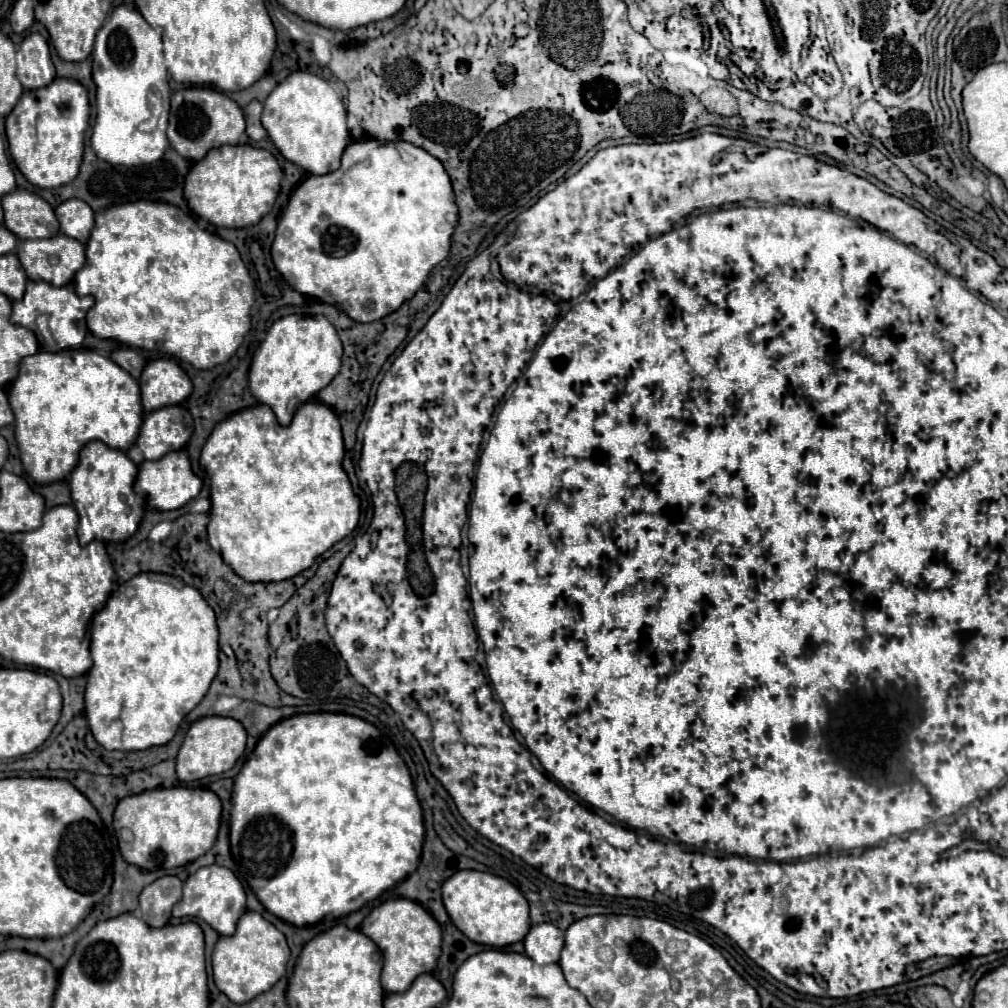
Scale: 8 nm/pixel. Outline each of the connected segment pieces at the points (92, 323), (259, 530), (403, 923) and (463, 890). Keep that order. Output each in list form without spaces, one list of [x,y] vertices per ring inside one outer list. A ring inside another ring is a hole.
[[[140,199],[140,201],[122,203],[122,205],[114,205],[114,207],[108,207],[104,211],[98,211],[96,213],[96,225],[92,229],[88,243],[86,243],[86,263],[76,273],[74,281],[76,281],[76,293],[80,297],[84,297],[84,295],[94,297],[94,305],[86,315],[86,324],[88,330],[94,333],[96,337],[116,339],[116,341],[120,341],[120,343],[124,343],[132,349],[146,349],[146,351],[158,351],[158,353],[164,353],[164,355],[172,355],[176,359],[192,363],[196,369],[210,369],[214,365],[226,363],[236,353],[236,349],[242,345],[244,335],[250,329],[250,307],[254,303],[255,287],[246,265],[242,263],[240,253],[236,251],[236,247],[230,241],[226,241],[226,239],[222,239],[222,237],[218,237],[210,231],[200,229],[192,215],[188,215],[180,207],[164,203],[164,201]]]
[[[306,401],[304,405],[298,407],[298,411],[294,413],[294,419],[290,425],[280,425],[272,413],[272,409],[268,405],[254,405],[248,409],[242,409],[234,415],[230,415],[226,421],[218,423],[214,427],[214,431],[210,433],[206,445],[202,447],[202,457],[200,463],[202,467],[208,471],[210,475],[210,502],[209,511],[210,520],[207,525],[208,542],[212,549],[218,552],[222,559],[246,581],[262,581],[262,583],[270,583],[270,581],[284,581],[290,577],[296,577],[298,573],[302,573],[304,569],[308,569],[316,557],[320,557],[324,551],[328,551],[334,543],[338,543],[340,539],[344,539],[346,535],[350,535],[354,531],[354,527],[358,525],[358,517],[360,517],[360,497],[354,493],[352,483],[342,467],[342,459],[344,459],[344,441],[342,441],[342,429],[340,429],[340,421],[338,415],[332,411],[332,407],[320,403],[320,401]]]
[[[404,897],[384,901],[368,913],[360,931],[366,933],[386,957],[382,967],[382,987],[386,993],[404,993],[412,985],[414,977],[434,971],[440,957],[442,929],[438,921],[416,901]]]
[[[464,869],[454,873],[442,885],[442,901],[454,925],[472,941],[506,947],[522,941],[530,929],[529,904],[526,897],[506,879],[492,873]]]

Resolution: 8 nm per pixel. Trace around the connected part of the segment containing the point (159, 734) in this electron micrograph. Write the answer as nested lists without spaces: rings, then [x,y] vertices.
[[[140,573],[136,577],[132,577],[130,581],[122,583],[118,587],[118,591],[114,591],[110,595],[110,599],[106,601],[104,609],[94,617],[92,621],[92,659],[94,665],[88,671],[88,685],[85,686],[84,691],[84,704],[85,704],[85,717],[88,719],[88,725],[92,729],[94,739],[106,747],[106,749],[120,749],[120,751],[142,751],[148,747],[156,747],[156,745],[166,745],[176,729],[180,727],[182,719],[202,701],[202,697],[206,695],[216,671],[218,671],[218,625],[216,625],[216,617],[212,607],[204,601],[204,597],[200,595],[200,591],[196,591],[194,587],[186,585],[180,577],[168,579],[170,575],[164,573]]]

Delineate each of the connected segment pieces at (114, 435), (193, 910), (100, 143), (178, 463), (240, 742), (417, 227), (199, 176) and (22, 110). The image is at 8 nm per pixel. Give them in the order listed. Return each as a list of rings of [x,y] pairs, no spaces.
[[[64,349],[58,353],[36,353],[20,361],[18,377],[14,379],[10,393],[10,407],[14,411],[16,423],[16,441],[20,447],[20,459],[26,473],[38,483],[58,481],[70,475],[78,463],[80,449],[98,439],[108,447],[126,451],[134,437],[138,435],[138,425],[142,423],[142,403],[140,403],[140,385],[130,373],[118,367],[110,357],[104,357],[90,349]]]
[[[210,865],[198,869],[184,881],[182,899],[174,905],[174,917],[198,917],[204,919],[210,927],[214,927],[220,935],[230,935],[236,929],[238,917],[246,911],[246,893],[238,877],[222,865]]]
[[[120,5],[96,33],[92,59],[92,77],[96,83],[96,123],[90,141],[94,153],[112,165],[126,167],[158,161],[166,147],[169,147],[166,130],[170,110],[169,75],[162,55],[160,35],[144,21],[136,9],[126,9]]]
[[[174,451],[174,453],[166,453],[166,457],[158,459],[158,461],[142,461],[138,467],[138,477],[136,477],[136,491],[146,493],[148,505],[168,511],[168,509],[178,509],[184,503],[188,503],[190,499],[194,499],[200,493],[202,481],[198,475],[194,475],[190,459],[186,455],[186,451]]]
[[[202,717],[194,721],[184,737],[184,743],[176,757],[176,773],[184,783],[198,781],[208,775],[220,775],[234,767],[236,759],[244,753],[246,747],[246,731],[240,721],[232,717]]]
[[[380,139],[352,141],[342,153],[340,169],[326,173],[326,175],[308,175],[296,187],[296,191],[292,193],[292,197],[290,197],[290,201],[278,221],[278,227],[276,227],[276,237],[272,243],[272,261],[276,265],[276,269],[282,273],[282,277],[290,283],[290,287],[296,289],[298,293],[316,297],[324,303],[330,303],[354,321],[368,323],[368,321],[382,319],[382,317],[390,315],[392,311],[396,311],[404,301],[408,301],[426,283],[432,267],[436,267],[450,251],[450,237],[454,233],[458,217],[460,217],[460,213],[458,213],[458,205],[454,201],[452,181],[450,181],[440,159],[436,159],[426,149],[416,147],[408,141],[380,141]]]
[[[222,145],[210,149],[204,159],[194,163],[186,175],[184,197],[198,217],[218,227],[240,229],[258,223],[272,209],[280,181],[282,169],[270,151],[252,145]]]
[[[56,77],[42,89],[24,91],[12,113],[6,117],[8,149],[22,175],[42,189],[54,189],[70,183],[78,175],[82,163],[88,119],[88,89],[74,79]]]

